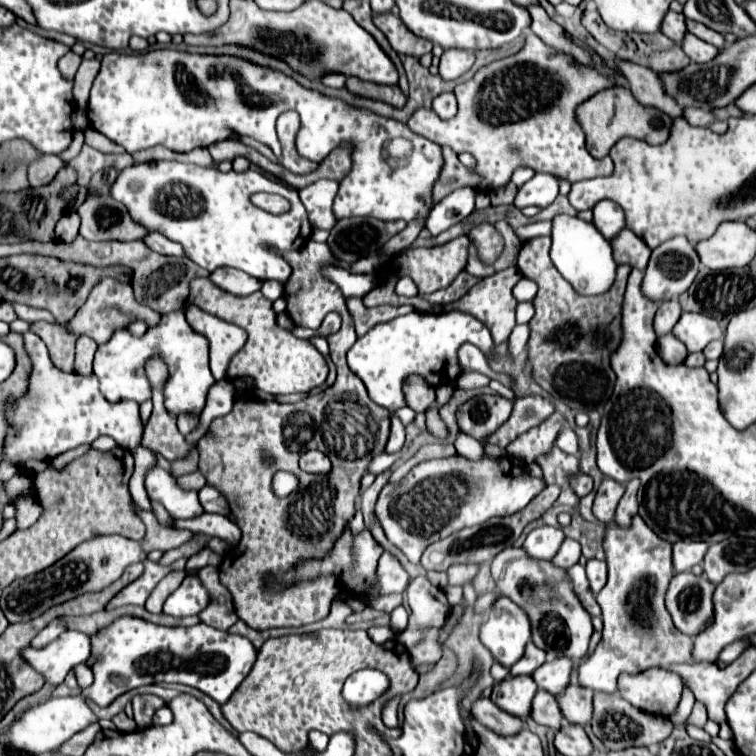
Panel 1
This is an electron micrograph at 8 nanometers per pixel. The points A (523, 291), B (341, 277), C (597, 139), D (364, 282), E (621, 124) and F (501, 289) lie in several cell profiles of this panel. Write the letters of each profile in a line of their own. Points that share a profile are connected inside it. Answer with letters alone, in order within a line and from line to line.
A
B D
C E
F

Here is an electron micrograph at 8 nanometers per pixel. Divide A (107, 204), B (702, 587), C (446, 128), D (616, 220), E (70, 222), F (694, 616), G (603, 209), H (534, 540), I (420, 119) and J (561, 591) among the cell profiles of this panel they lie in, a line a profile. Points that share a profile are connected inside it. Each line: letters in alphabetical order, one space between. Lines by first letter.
A
B F
C I
D G
E
H
J

